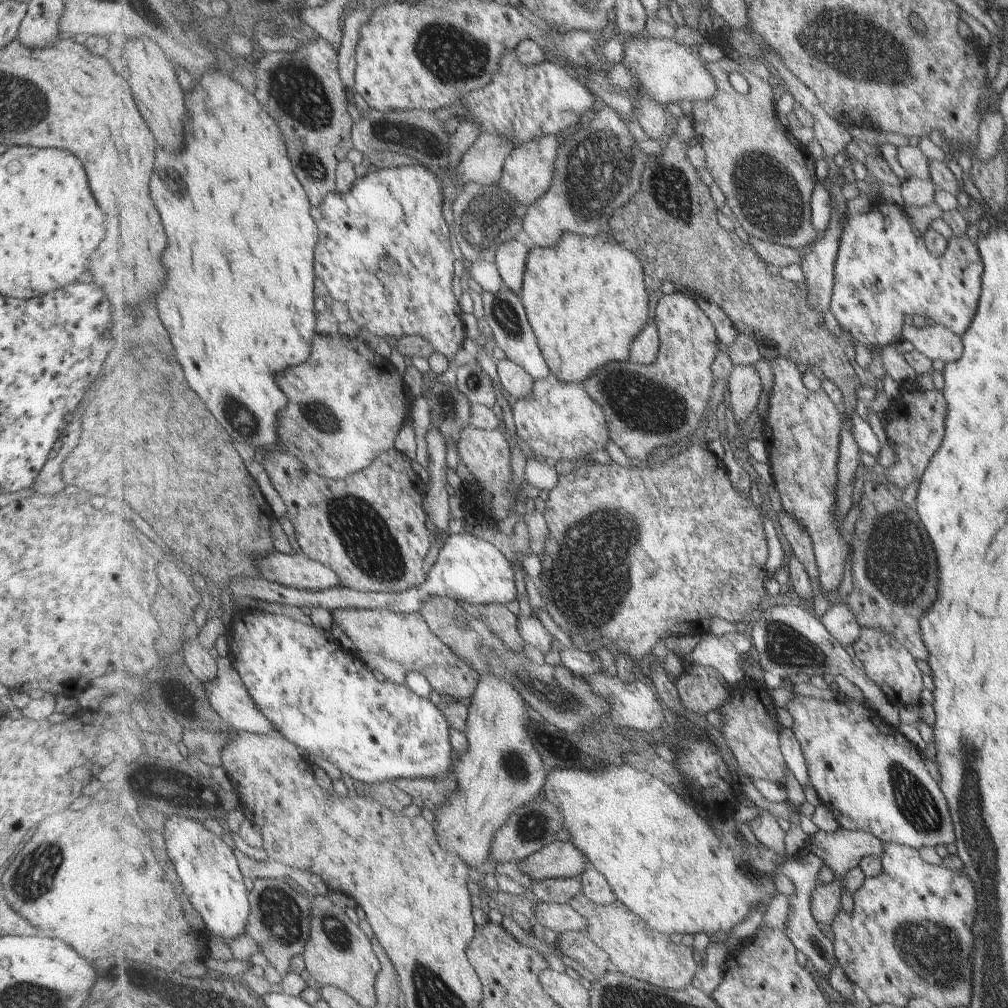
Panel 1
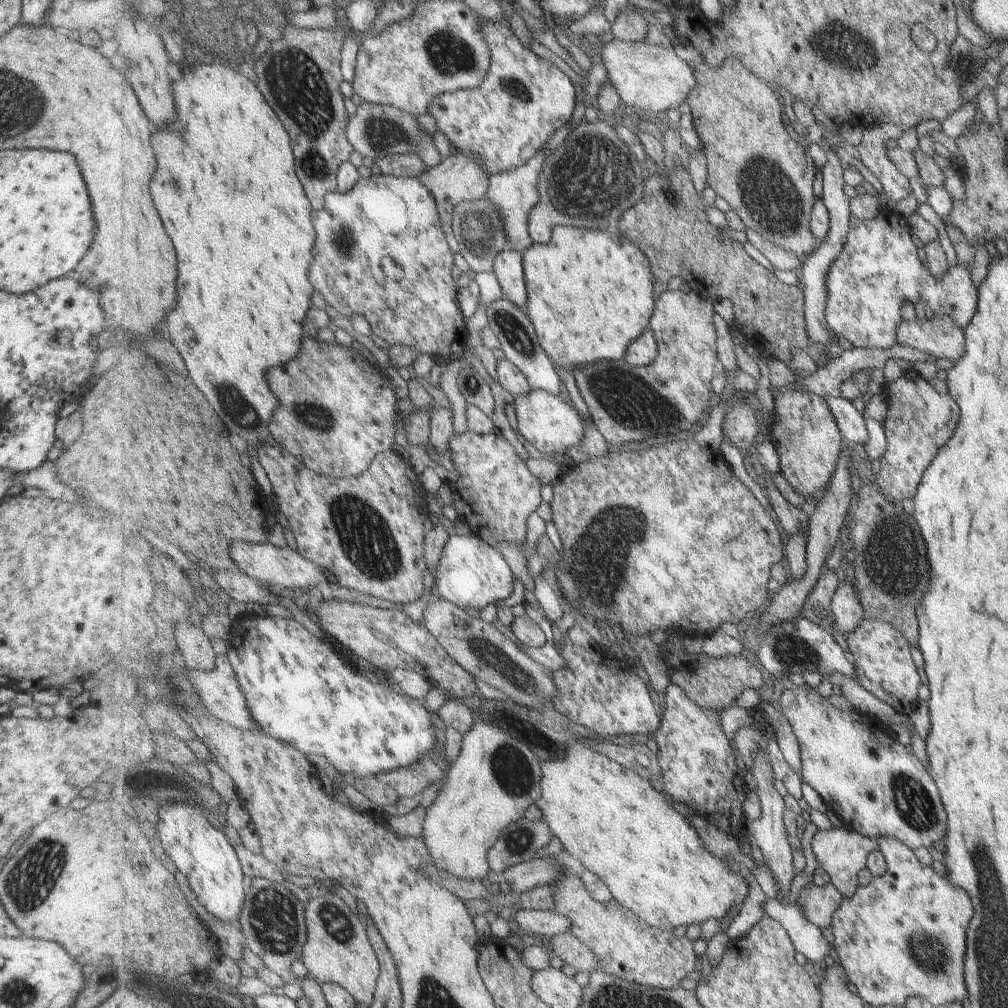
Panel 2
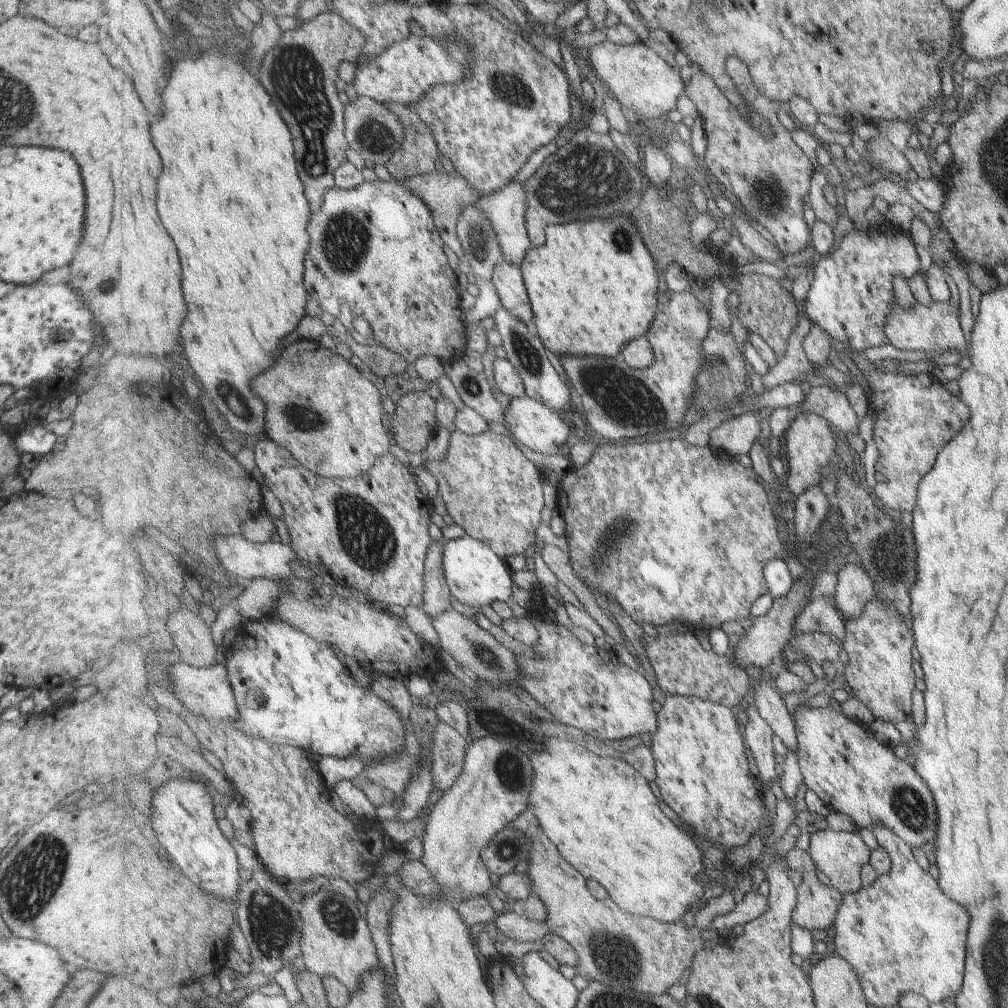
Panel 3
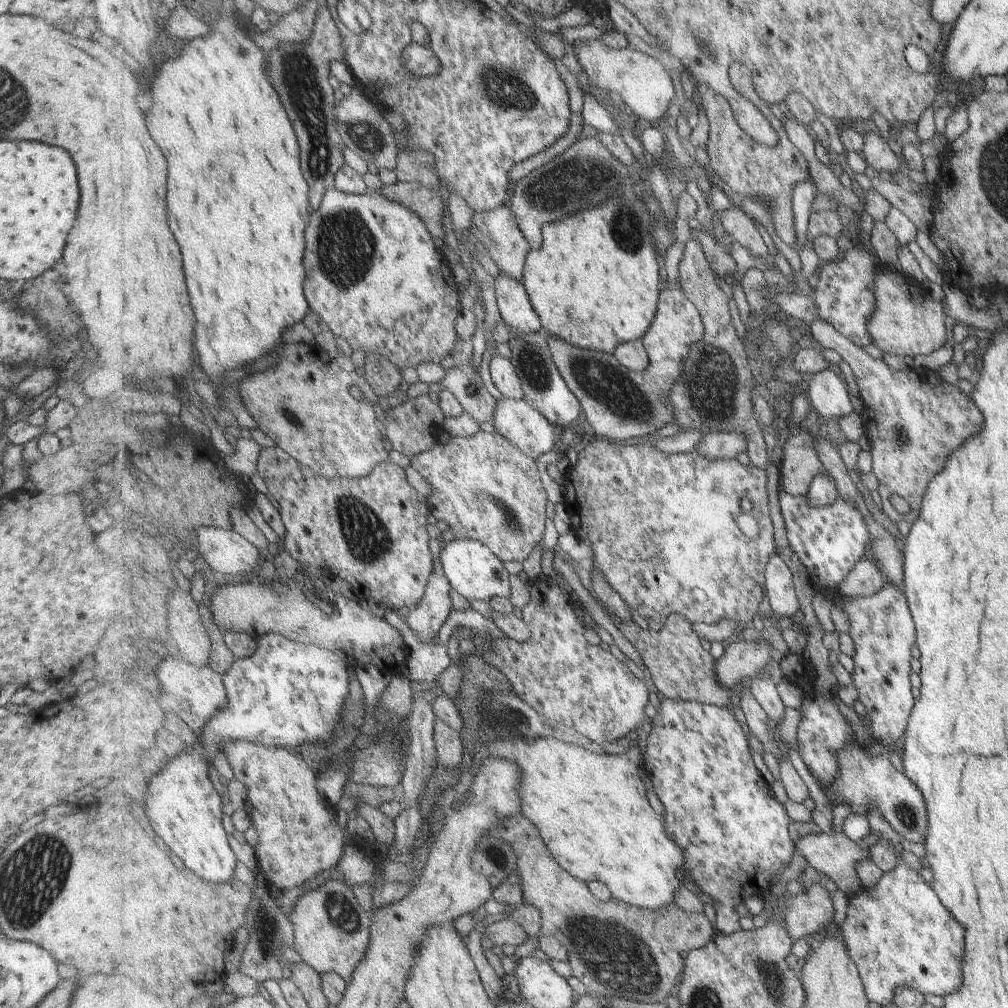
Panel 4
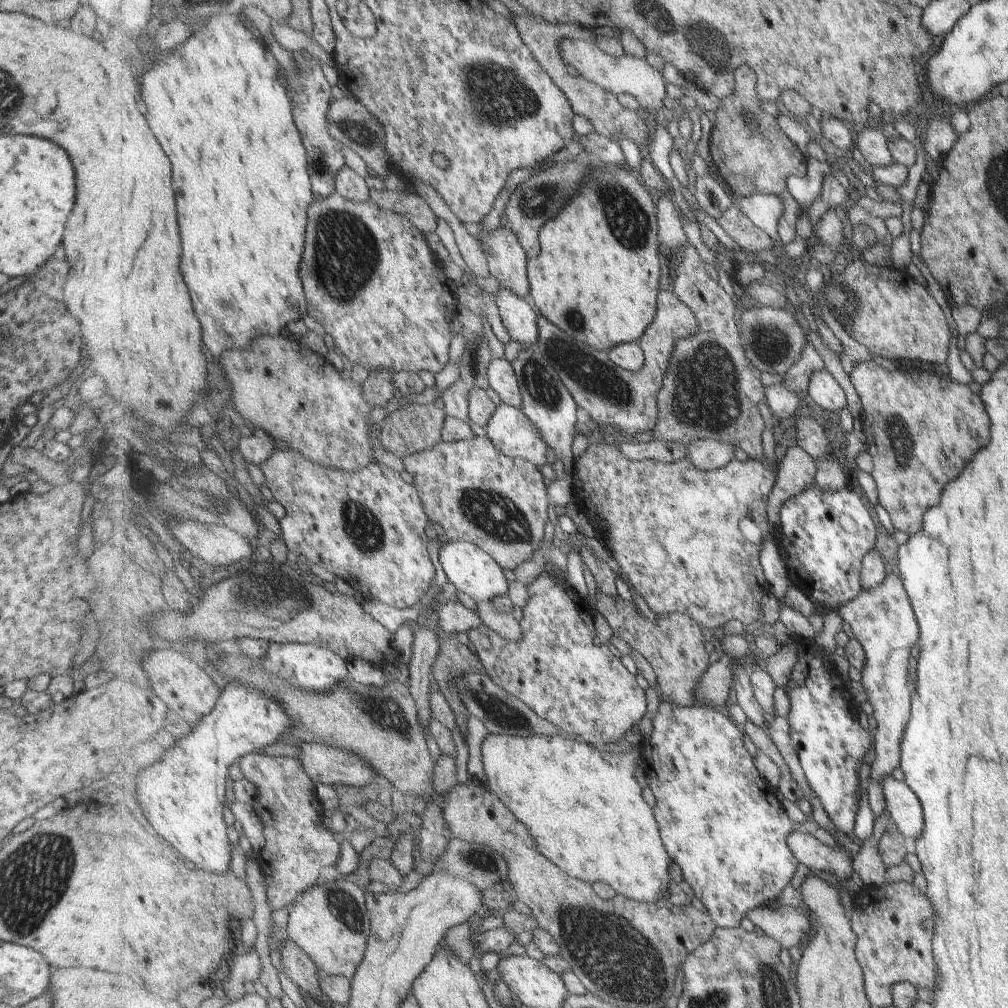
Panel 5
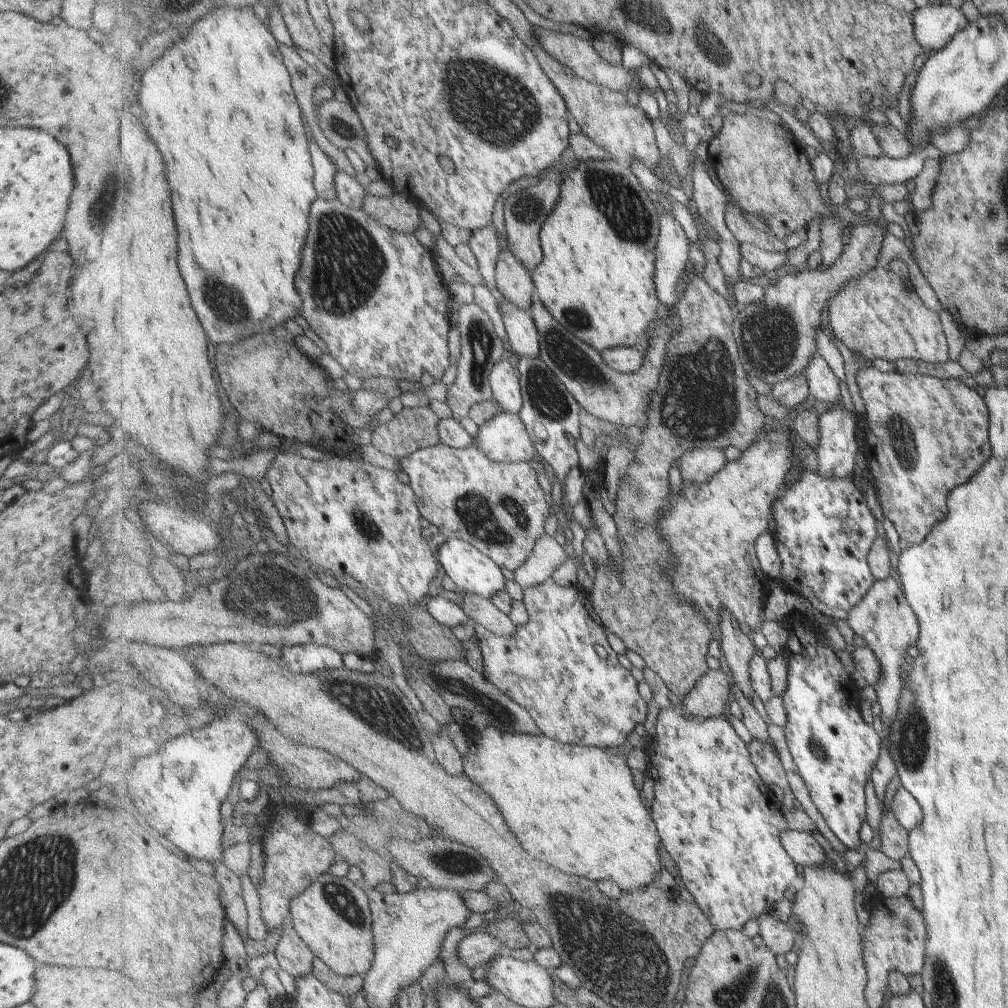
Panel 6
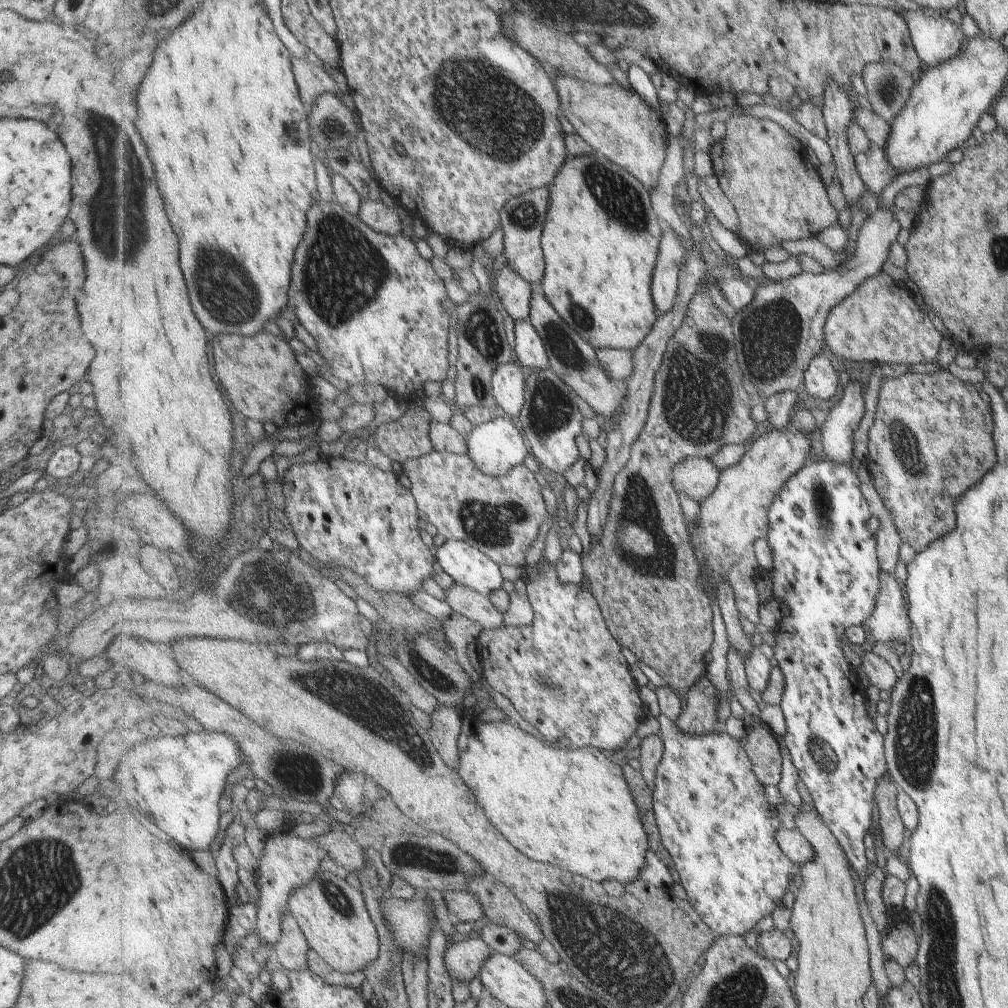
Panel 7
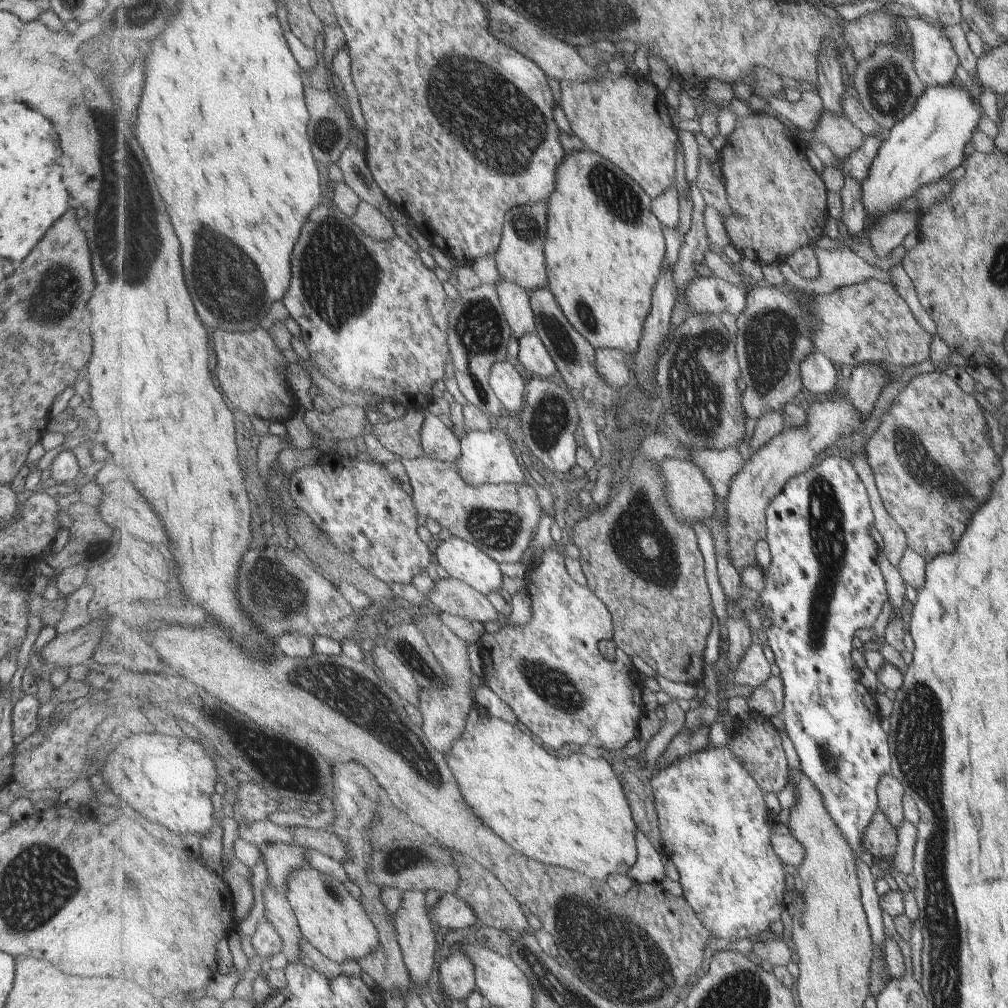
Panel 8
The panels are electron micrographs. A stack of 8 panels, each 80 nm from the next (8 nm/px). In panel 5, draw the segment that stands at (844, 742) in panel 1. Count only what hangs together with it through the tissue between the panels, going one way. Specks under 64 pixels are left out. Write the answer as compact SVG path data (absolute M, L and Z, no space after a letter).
M890 775L882 777L882 795L891 824L904 836L914 838L920 836L923 828L923 812L919 799L903 781L893 780Z

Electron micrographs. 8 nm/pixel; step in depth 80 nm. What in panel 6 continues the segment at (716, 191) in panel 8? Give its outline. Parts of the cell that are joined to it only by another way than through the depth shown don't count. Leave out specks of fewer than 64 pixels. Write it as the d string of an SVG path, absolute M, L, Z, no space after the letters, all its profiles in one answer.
M729 195L727 198L726 231L733 233L739 243L753 244L771 253L785 251L785 244L776 232L769 231L765 223L756 221L753 216L743 216L743 212L733 204Z

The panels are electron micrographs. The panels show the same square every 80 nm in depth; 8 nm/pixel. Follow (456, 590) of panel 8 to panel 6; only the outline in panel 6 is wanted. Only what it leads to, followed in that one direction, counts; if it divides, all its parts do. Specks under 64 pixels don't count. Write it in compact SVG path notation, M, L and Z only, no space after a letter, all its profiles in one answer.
M460 593L462 601L458 605L468 614L469 619L504 637L515 634L516 624L508 614L504 614L492 604L491 599L486 599L477 593Z

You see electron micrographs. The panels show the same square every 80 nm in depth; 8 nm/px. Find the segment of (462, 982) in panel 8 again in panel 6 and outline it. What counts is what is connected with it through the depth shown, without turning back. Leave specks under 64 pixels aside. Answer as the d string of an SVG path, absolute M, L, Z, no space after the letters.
M487 931L484 933L476 932L461 940L457 947L456 954L458 958L469 970L477 966L485 965L494 959L497 955L506 953L498 938L490 935Z

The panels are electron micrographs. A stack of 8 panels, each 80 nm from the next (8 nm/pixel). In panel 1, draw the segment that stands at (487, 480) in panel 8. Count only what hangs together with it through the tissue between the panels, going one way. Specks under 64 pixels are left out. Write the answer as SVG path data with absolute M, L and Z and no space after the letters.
M551 376L545 381L537 381L531 396L515 402L512 411L516 432L521 440L543 457L550 456L555 460L572 459L583 466L588 464L583 460L587 454L603 450L605 444L612 441L608 433L608 418L596 400L591 399L590 394L587 394L584 384L571 381L562 384L560 381L562 380L557 376Z

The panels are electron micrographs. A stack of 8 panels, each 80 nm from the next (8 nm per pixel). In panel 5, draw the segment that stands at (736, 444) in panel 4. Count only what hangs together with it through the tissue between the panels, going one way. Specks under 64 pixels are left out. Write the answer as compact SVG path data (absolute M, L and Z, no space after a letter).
M715 439L692 443L685 460L689 460L697 469L705 471L708 468L721 468L736 458L734 445Z

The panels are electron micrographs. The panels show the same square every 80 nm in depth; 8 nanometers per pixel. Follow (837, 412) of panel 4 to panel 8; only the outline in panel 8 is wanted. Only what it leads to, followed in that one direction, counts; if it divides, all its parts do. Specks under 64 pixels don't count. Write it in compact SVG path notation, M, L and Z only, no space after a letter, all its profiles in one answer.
M811 351L798 364L800 381L813 394L831 395L835 386L835 368L833 362L819 351Z

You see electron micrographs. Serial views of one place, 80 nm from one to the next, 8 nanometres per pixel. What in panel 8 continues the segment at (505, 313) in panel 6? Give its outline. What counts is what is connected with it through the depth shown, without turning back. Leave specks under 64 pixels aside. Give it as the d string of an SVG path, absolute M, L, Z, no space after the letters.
M526 334L520 338L518 358L519 365L527 376L548 379L559 371L538 334Z

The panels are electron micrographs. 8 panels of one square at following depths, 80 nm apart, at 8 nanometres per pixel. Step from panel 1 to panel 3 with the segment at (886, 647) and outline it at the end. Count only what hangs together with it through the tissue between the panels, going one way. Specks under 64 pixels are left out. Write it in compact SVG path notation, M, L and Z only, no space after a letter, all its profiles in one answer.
M870 599L857 618L845 621L842 645L849 659L843 676L857 701L863 703L873 719L888 723L910 719L911 691L915 684L911 668L914 638L901 614L893 606Z

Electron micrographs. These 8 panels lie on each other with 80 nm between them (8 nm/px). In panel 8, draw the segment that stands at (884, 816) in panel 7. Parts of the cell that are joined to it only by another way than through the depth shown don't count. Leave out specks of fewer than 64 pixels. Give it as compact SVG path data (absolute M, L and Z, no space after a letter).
M890 772L881 777L877 789L877 806L886 814L889 822L897 829L904 820L902 798L904 787L900 779L895 778Z

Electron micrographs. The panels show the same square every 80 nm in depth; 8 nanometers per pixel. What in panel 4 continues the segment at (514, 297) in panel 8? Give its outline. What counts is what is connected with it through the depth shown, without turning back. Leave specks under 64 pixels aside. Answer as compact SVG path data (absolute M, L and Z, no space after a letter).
M509 199L501 200L500 206L485 212L475 212L470 224L471 232L483 242L485 250L494 260L500 272L509 274L511 278L523 282L525 276L525 266L528 254L531 252L530 244L521 231L521 226L517 222L513 204Z

